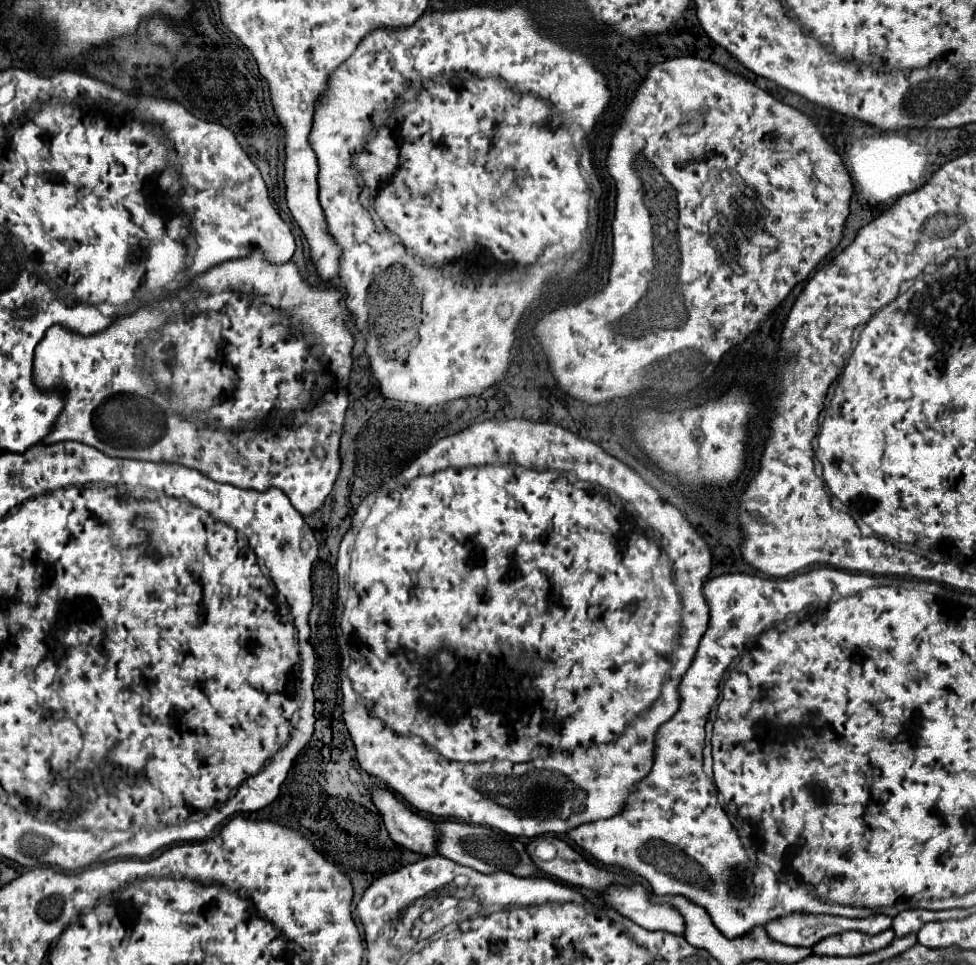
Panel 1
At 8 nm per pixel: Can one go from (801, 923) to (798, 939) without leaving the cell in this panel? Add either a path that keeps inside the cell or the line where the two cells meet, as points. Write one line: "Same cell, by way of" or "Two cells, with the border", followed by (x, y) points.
Same cell, by way of (793, 932)

